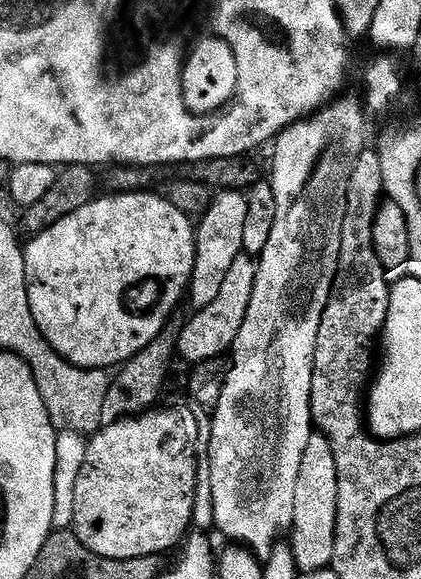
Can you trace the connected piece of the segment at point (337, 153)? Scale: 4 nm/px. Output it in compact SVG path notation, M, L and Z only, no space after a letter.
M343 96L335 97L333 100L327 101L326 105L321 110L314 111L313 114L299 119L298 122L293 122L291 126L286 127L272 143L274 149L274 171L268 174L268 181L272 184L272 188L276 192L276 224L272 224L272 236L268 236L268 244L264 244L264 252L257 259L256 265L258 271L256 272L256 284L252 288L252 300L248 304L248 312L244 316L244 324L240 324L240 332L236 336L234 345L232 347L232 355L234 359L231 360L230 366L228 362L228 369L226 370L226 383L224 384L224 392L220 392L220 404L212 411L212 418L214 423L210 426L210 475L208 481L212 488L212 508L214 509L214 525L217 532L223 534L226 538L231 538L231 543L241 544L243 547L249 548L259 559L266 560L271 557L272 551L279 545L282 533L285 535L287 531L294 525L294 509L296 508L296 479L300 477L300 460L304 460L304 448L308 448L308 440L312 433L312 419L310 416L310 401L312 400L312 368L314 367L314 357L316 356L316 336L320 336L320 320L324 316L324 308L330 299L330 293L334 287L334 278L338 275L338 261L340 260L340 236L342 235L342 225L344 224L344 216L346 215L346 193L350 187L350 177L354 171L354 163L358 161L363 150L367 149L368 142L366 142L366 118L368 119L368 111L361 101L358 102L354 98L342 98Z

